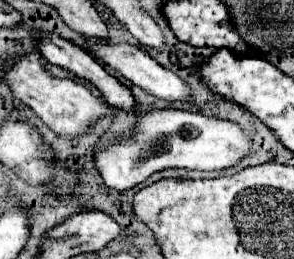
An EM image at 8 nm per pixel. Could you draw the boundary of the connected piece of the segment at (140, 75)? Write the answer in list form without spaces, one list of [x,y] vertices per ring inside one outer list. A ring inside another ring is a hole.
[[[84,38],[86,50],[90,56],[94,56],[98,62],[114,68],[116,72],[120,72],[124,78],[128,78],[132,84],[144,88],[146,92],[150,92],[152,96],[158,98],[166,98],[166,100],[190,100],[190,88],[188,84],[184,84],[174,72],[162,68],[156,60],[152,60],[140,46],[132,46],[132,44],[114,44],[108,38]]]

